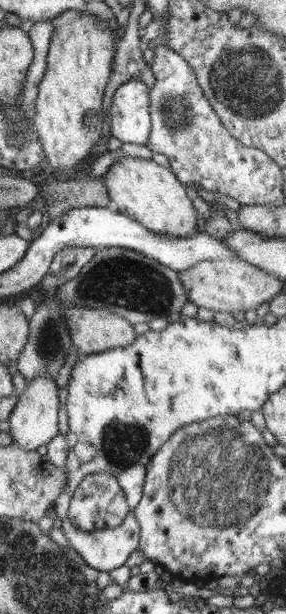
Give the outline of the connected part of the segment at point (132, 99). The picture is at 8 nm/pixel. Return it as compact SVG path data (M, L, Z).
M131 79L117 88L109 107L111 136L127 144L145 146L149 142L152 132L149 90L139 79Z

